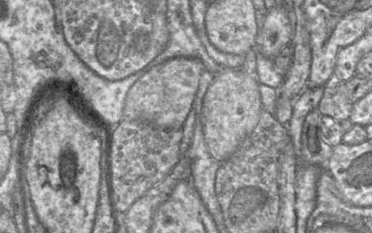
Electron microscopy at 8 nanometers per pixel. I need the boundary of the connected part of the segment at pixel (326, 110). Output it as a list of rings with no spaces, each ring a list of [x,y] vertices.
[[[332,76],[323,86],[324,93],[317,110],[337,121],[349,119],[353,103],[345,92],[344,81]]]

